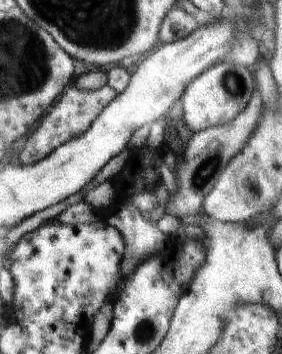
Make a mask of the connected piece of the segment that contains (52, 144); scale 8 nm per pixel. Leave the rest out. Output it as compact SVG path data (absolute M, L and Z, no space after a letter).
M75 84L68 87L55 107L40 121L27 139L25 148L20 155L21 163L26 166L36 165L39 161L50 157L62 145L86 135L95 121L103 115L104 109L118 99L120 94L111 85L105 85L96 91L86 91L86 89L78 88Z

